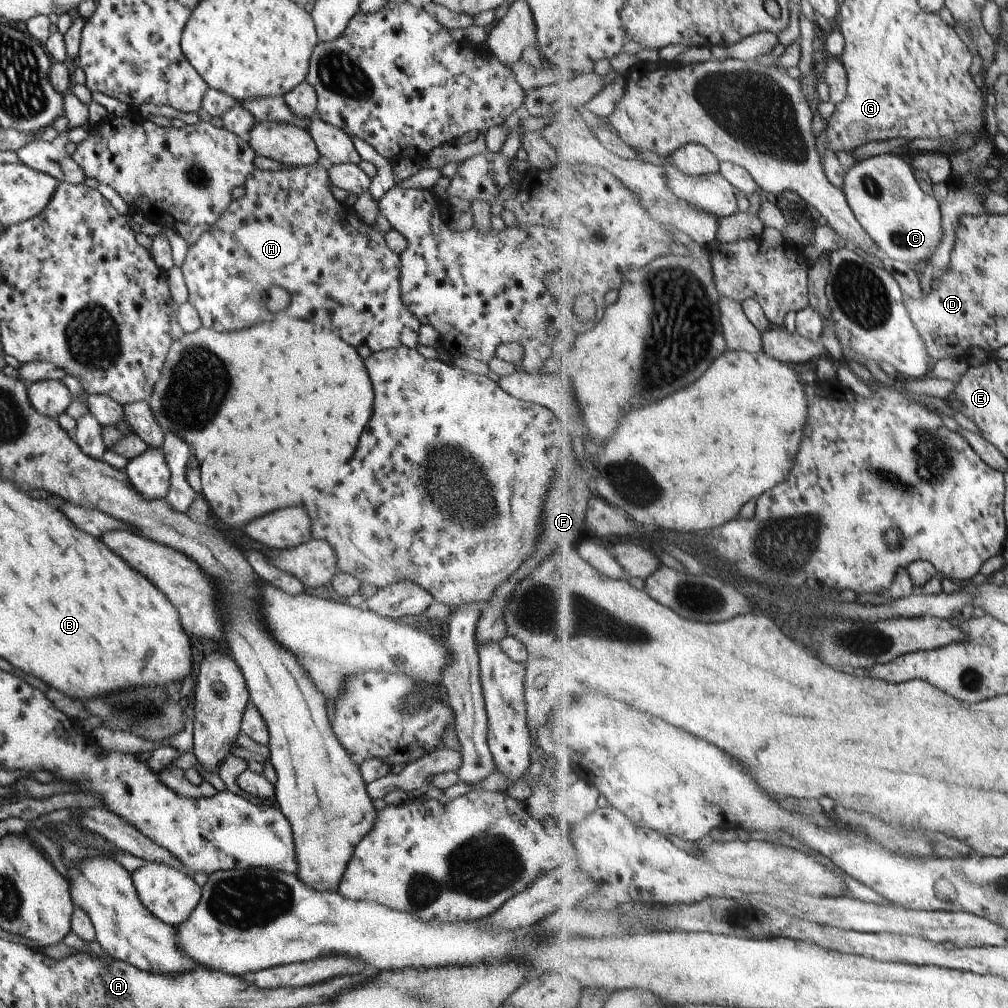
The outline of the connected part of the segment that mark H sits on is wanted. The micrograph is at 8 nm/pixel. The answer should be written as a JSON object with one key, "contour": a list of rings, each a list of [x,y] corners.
{"contour":[[[317,160],[307,166],[285,167],[280,170],[260,170],[254,168],[241,185],[244,188],[243,195],[236,199],[231,199],[229,204],[221,211],[215,222],[199,238],[187,246],[185,257],[180,266],[182,277],[188,292],[188,302],[197,311],[200,325],[203,328],[211,329],[220,333],[236,331],[247,328],[255,324],[256,320],[267,320],[267,310],[262,301],[262,294],[269,286],[279,286],[289,292],[291,302],[286,308],[286,312],[291,316],[310,320],[316,327],[327,328],[329,324],[337,328],[337,336],[345,342],[349,342],[352,347],[367,346],[369,352],[382,351],[397,347],[407,347],[415,349],[417,346],[417,329],[420,322],[411,314],[400,299],[399,267],[400,260],[398,254],[387,248],[383,233],[377,228],[366,225],[361,220],[353,208],[347,204],[335,200],[329,191],[332,186],[327,174],[327,166],[322,160]]]}

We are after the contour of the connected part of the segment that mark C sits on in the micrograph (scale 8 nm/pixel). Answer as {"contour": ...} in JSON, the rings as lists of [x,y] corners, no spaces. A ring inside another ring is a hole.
{"contour":[[[902,154],[876,155],[857,162],[845,171],[841,188],[844,190],[847,202],[855,213],[857,220],[875,239],[881,251],[885,252],[892,260],[911,263],[914,270],[919,273],[925,262],[936,254],[945,232],[941,200],[929,196],[921,190],[917,178],[915,178],[912,164],[903,160]]]}

